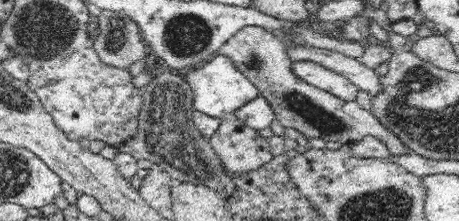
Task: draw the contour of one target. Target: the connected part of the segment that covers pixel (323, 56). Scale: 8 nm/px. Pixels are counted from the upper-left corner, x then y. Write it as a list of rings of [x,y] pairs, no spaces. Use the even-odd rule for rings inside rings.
[[[292,40],[286,42],[286,44],[291,60],[319,63],[324,68],[333,70],[348,78],[357,88],[367,92],[372,97],[377,96],[377,94],[383,94],[383,83],[381,83],[379,76],[375,71],[364,66],[358,59],[310,45],[308,47],[295,46]]]

